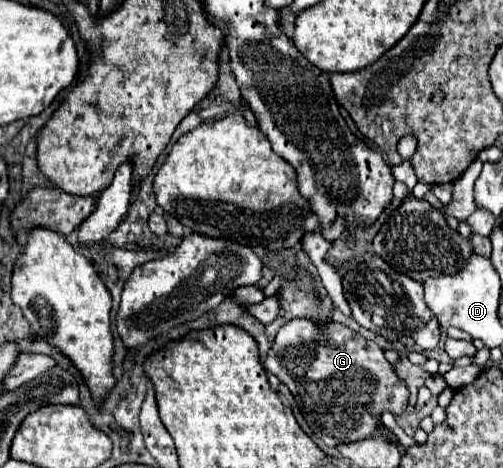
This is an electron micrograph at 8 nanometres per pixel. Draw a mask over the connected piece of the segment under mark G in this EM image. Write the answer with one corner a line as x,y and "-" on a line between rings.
292,318
278,330
264,368
290,388
312,434
326,446
358,442
378,430
390,444
400,444
396,434
382,426
380,416
384,412
392,416
404,412
410,400
406,382
396,374
376,342
366,340
348,326
330,322
320,334
318,324
310,318

